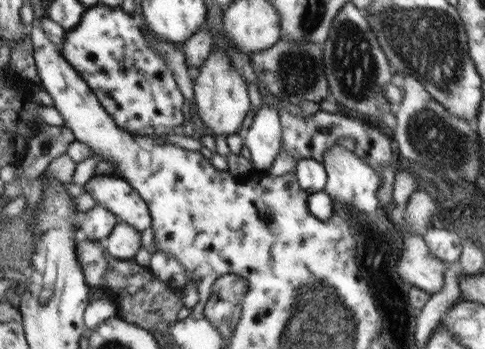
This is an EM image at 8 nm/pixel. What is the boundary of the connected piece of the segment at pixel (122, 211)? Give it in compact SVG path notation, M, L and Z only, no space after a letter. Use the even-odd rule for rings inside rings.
M95 174L84 186L96 204L109 210L120 222L131 225L141 233L153 224L145 199L125 178Z

